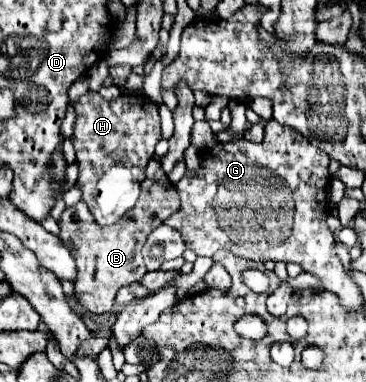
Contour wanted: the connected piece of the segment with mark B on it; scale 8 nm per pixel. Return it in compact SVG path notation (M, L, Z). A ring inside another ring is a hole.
M151 158L147 168L145 168L145 180L141 182L141 194L139 194L137 204L129 210L127 218L121 218L117 224L99 226L95 222L89 206L83 200L65 208L61 224L59 224L59 228L61 228L59 238L65 242L65 246L69 246L69 250L73 250L73 258L77 262L77 274L79 274L77 280L75 280L75 300L85 314L111 312L113 304L115 304L115 294L119 292L119 288L123 288L127 284L133 284L133 282L139 282L145 276L147 270L145 270L145 262L143 262L143 256L141 256L141 248L145 244L145 238L151 230L155 230L161 222L165 222L165 218L169 218L177 210L177 206L179 206L179 202L177 202L175 186L169 182L169 178L165 174L161 174L157 158Z

